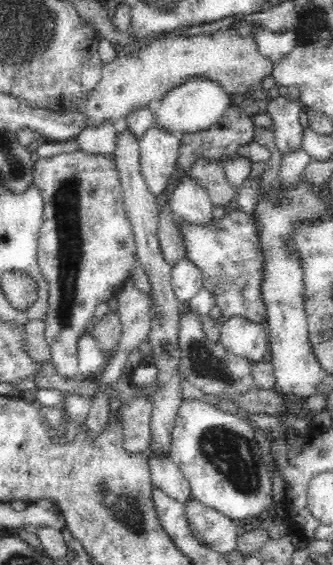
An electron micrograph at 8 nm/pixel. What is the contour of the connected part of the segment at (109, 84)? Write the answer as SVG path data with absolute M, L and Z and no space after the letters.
M216 31L212 35L196 35L196 37L168 37L154 40L146 46L134 50L134 57L124 57L118 54L112 62L103 64L102 79L95 89L90 91L90 97L84 105L68 108L84 112L88 116L86 126L100 125L104 121L121 125L125 116L134 106L149 104L150 101L161 100L173 87L178 87L190 78L205 77L222 86L229 95L242 95L260 88L267 75L271 75L274 63L264 57L259 51L256 36L253 34L236 35L230 31Z

